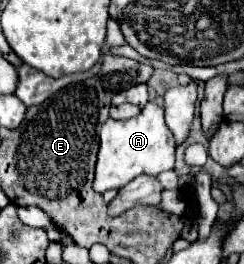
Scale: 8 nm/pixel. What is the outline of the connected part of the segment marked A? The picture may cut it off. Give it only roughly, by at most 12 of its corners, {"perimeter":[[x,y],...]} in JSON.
{"perimeter":[[163,109],[107,119],[93,189],[121,189],[175,165]]}

